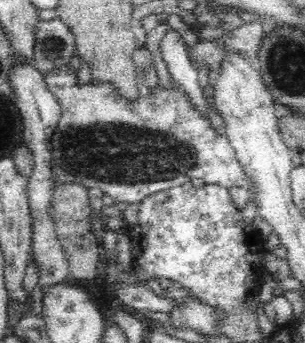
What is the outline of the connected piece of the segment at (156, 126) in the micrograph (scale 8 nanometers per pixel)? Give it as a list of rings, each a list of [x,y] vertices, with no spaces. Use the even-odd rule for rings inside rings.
[[[69,62],[50,70],[40,72],[45,87],[53,94],[59,104],[59,117],[50,137],[50,176],[52,189],[65,183],[78,183],[87,187],[100,187],[103,192],[119,201],[139,203],[147,195],[190,182],[193,177],[200,177],[205,184],[217,184],[223,187],[237,187],[247,191],[249,201],[257,201],[261,195],[259,182],[247,171],[230,139],[221,129],[217,129],[193,103],[191,94],[185,86],[171,75],[169,85],[159,77],[157,85],[147,95],[127,98],[119,86],[111,79],[91,79],[90,83],[77,81],[77,69]]]

